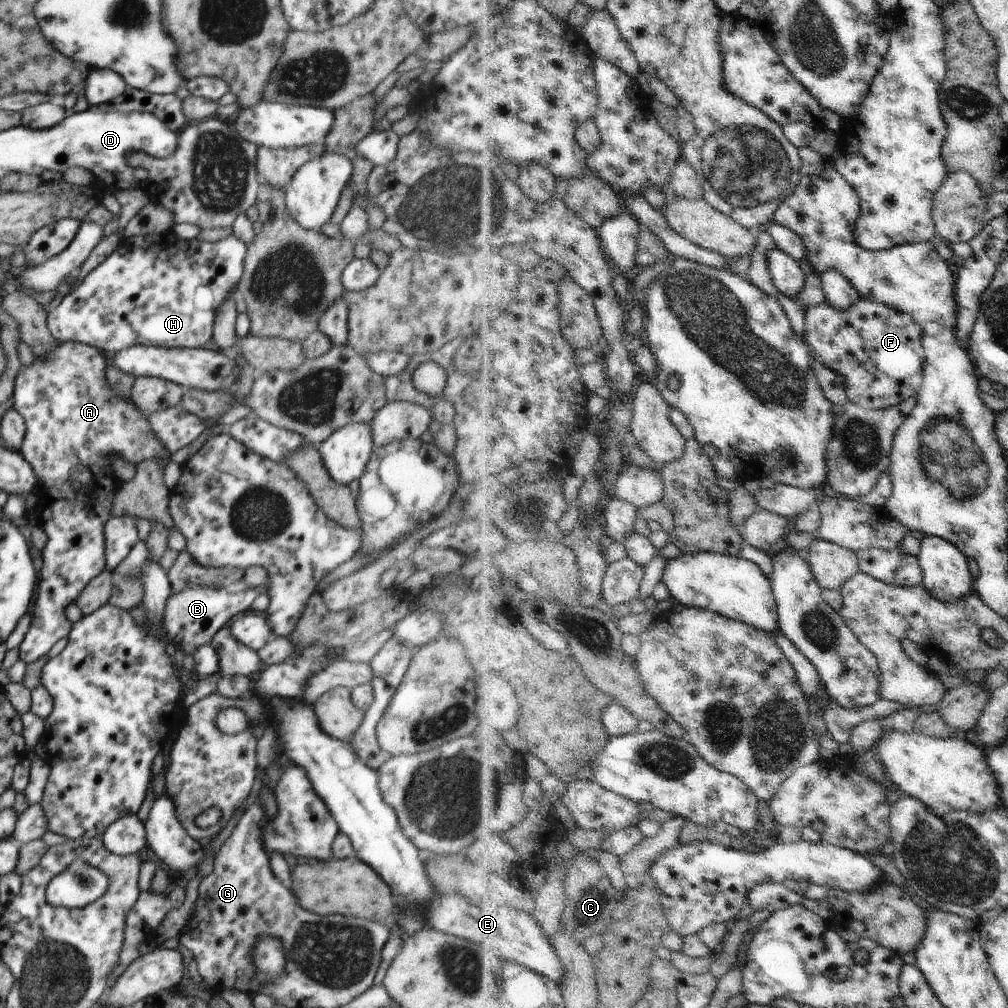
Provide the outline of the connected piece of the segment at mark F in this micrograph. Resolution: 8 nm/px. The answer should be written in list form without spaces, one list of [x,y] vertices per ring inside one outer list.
[[[862,298],[854,307],[845,309],[844,311],[835,308],[829,301],[818,307],[810,307],[806,310],[806,339],[811,344],[818,358],[824,362],[832,371],[837,371],[846,378],[846,392],[850,402],[856,405],[864,406],[868,409],[888,409],[906,402],[912,396],[919,397],[924,387],[924,364],[925,364],[925,349],[924,349],[924,326],[908,312],[898,311],[896,308],[885,303],[878,303],[874,300]]]

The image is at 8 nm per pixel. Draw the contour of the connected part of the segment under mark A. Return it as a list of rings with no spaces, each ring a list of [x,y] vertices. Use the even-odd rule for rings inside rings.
[[[57,342],[55,352],[48,359],[35,359],[32,365],[22,366],[14,386],[14,409],[24,418],[25,436],[18,450],[30,464],[42,490],[41,501],[34,508],[37,526],[47,535],[42,550],[44,566],[38,578],[38,592],[34,602],[34,614],[30,630],[22,640],[18,650],[25,664],[36,662],[62,638],[68,637],[71,622],[64,610],[81,594],[88,582],[99,576],[105,567],[105,541],[103,529],[112,517],[111,507],[114,496],[121,483],[115,478],[107,457],[120,454],[126,460],[136,464],[147,459],[159,460],[160,456],[169,458],[170,454],[151,432],[147,416],[128,399],[117,396],[105,378],[109,360],[106,354],[93,347],[76,342]]]

